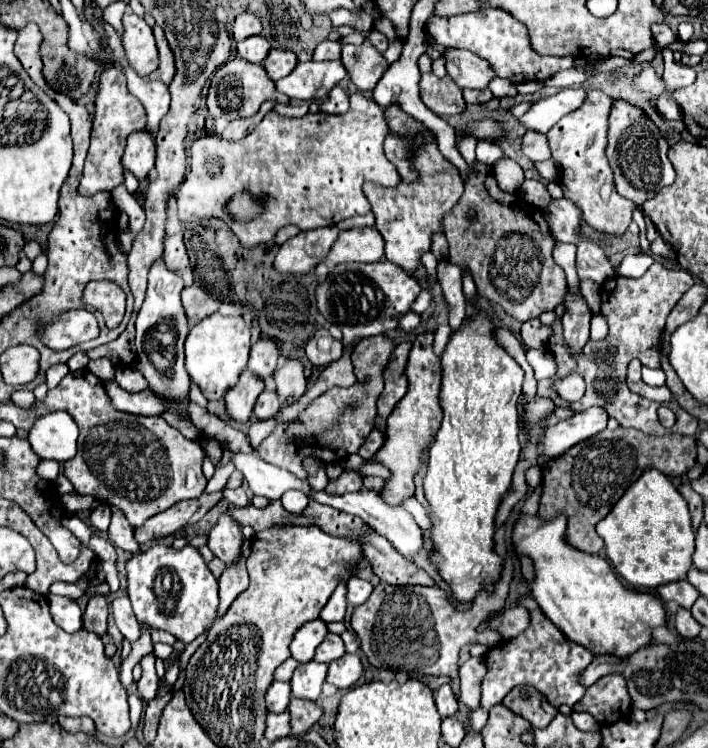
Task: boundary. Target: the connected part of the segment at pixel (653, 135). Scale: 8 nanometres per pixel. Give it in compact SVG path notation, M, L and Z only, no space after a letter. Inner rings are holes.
M615 99L609 115L605 153L615 175L615 187L619 195L635 201L641 207L643 201L655 197L665 185L671 185L675 181L675 169L667 159L667 147L669 145L659 127L643 109L631 105L625 99Z

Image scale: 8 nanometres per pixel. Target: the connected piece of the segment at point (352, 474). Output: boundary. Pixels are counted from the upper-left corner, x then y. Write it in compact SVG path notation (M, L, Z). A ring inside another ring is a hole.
M343 469L343 473L335 481L329 481L327 485L329 495L345 495L361 489L363 489L363 475L357 469Z

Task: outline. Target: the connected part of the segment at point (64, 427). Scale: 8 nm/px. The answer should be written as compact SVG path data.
M55 411L37 419L33 429L29 431L29 443L35 455L39 455L41 459L55 459L63 463L75 455L77 435L79 431L71 415Z

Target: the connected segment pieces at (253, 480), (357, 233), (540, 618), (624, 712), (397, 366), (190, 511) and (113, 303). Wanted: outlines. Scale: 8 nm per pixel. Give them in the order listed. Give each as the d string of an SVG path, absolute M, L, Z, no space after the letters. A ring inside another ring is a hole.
M235 453L233 463L235 463L235 469L243 473L253 495L279 499L287 489L301 489L303 493L309 493L307 481L301 481L289 471L265 463L255 453L249 453L249 455Z
M361 227L361 229L347 229L341 231L337 241L329 251L329 261L333 263L373 263L383 257L383 237L375 227Z
M519 595L517 605L523 605L529 611L531 623L529 623L527 631L517 635L515 639L501 641L485 653L483 663L487 667L487 673L481 683L481 703L475 711L470 711L468 720L467 711L461 711L464 713L462 725L465 730L467 726L470 726L475 731L481 731L487 721L489 709L499 705L503 701L503 697L517 685L535 687L541 695L545 695L545 699L549 699L549 703L553 707L559 707L559 705L573 707L585 693L583 683L579 683L579 675L591 663L593 655L585 647L567 641L563 637L563 633L551 623L551 619L547 619L547 615L539 609L539 605L535 603L533 597Z
M605 675L593 683L585 699L579 701L573 711L589 711L599 723L611 723L631 717L631 697L623 675Z
M403 341L395 347L389 363L383 369L385 389L377 401L377 415L381 419L387 419L393 411L393 407L401 401L401 397L407 393L407 379L405 379L405 363L409 357L411 343Z
M217 491L217 493L211 493L211 495L203 493L197 499L187 499L187 501L175 503L167 511L151 517L143 527L135 529L135 539L141 545L147 545L147 543L163 539L167 535L175 535L185 525L191 525L193 517L195 517L195 523L197 523L213 505L219 503L221 497L223 497L221 491Z
M111 281L87 283L83 291L83 303L97 309L109 329L115 329L125 315L125 293Z

